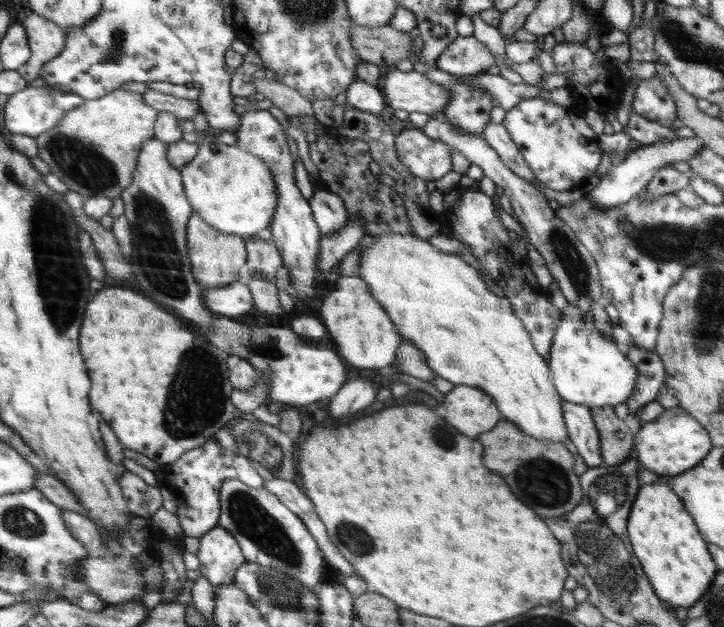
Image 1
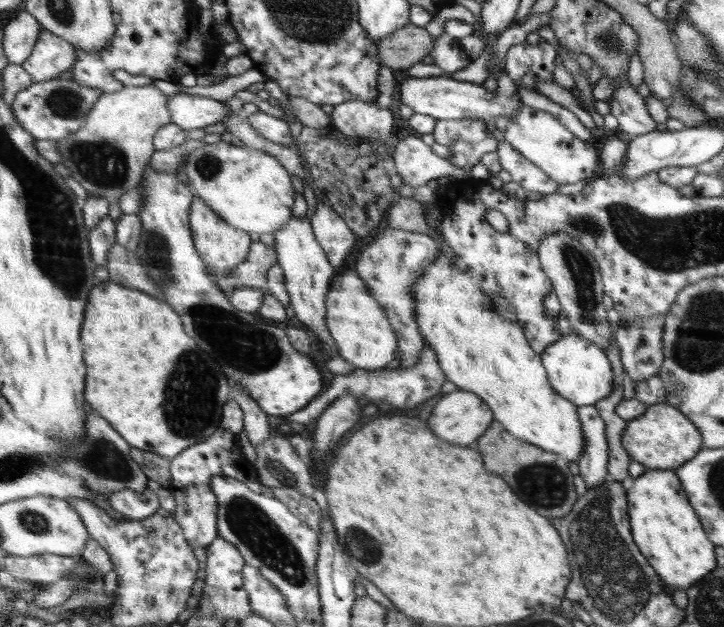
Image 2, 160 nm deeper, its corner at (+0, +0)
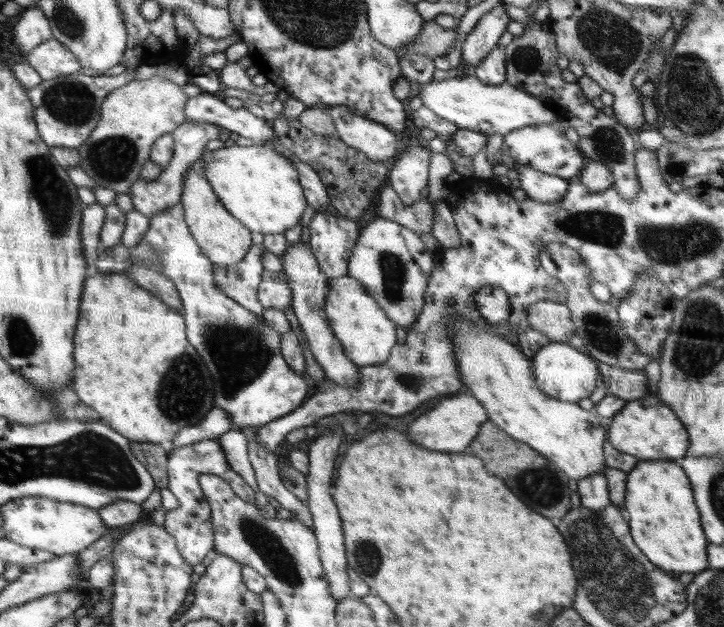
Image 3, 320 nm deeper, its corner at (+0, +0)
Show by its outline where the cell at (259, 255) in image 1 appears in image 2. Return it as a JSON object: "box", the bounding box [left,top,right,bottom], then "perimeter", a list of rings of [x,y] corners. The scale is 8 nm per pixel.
{"box":[215,242,277,294],"perimeter":[[[253,242],[249,259],[238,264],[228,276],[215,278],[215,283],[226,294],[237,288],[266,288],[267,272],[277,264],[275,250],[263,242]]]}

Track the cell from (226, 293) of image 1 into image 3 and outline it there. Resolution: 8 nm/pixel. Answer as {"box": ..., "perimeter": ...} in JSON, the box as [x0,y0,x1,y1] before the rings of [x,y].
{"box":[257,270,292,311],"perimeter":[[[264,270],[261,274],[262,282],[257,288],[257,299],[260,306],[265,308],[278,308],[282,311],[292,304],[289,278],[284,271]]]}

